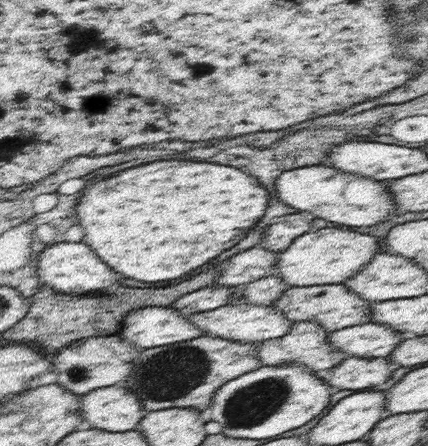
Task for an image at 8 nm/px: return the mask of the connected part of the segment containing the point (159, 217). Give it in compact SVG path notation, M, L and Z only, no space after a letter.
M158 160L96 182L78 200L76 216L84 228L84 242L110 268L140 282L160 282L180 278L240 242L266 212L270 198L266 192L254 176L238 168L192 160Z

